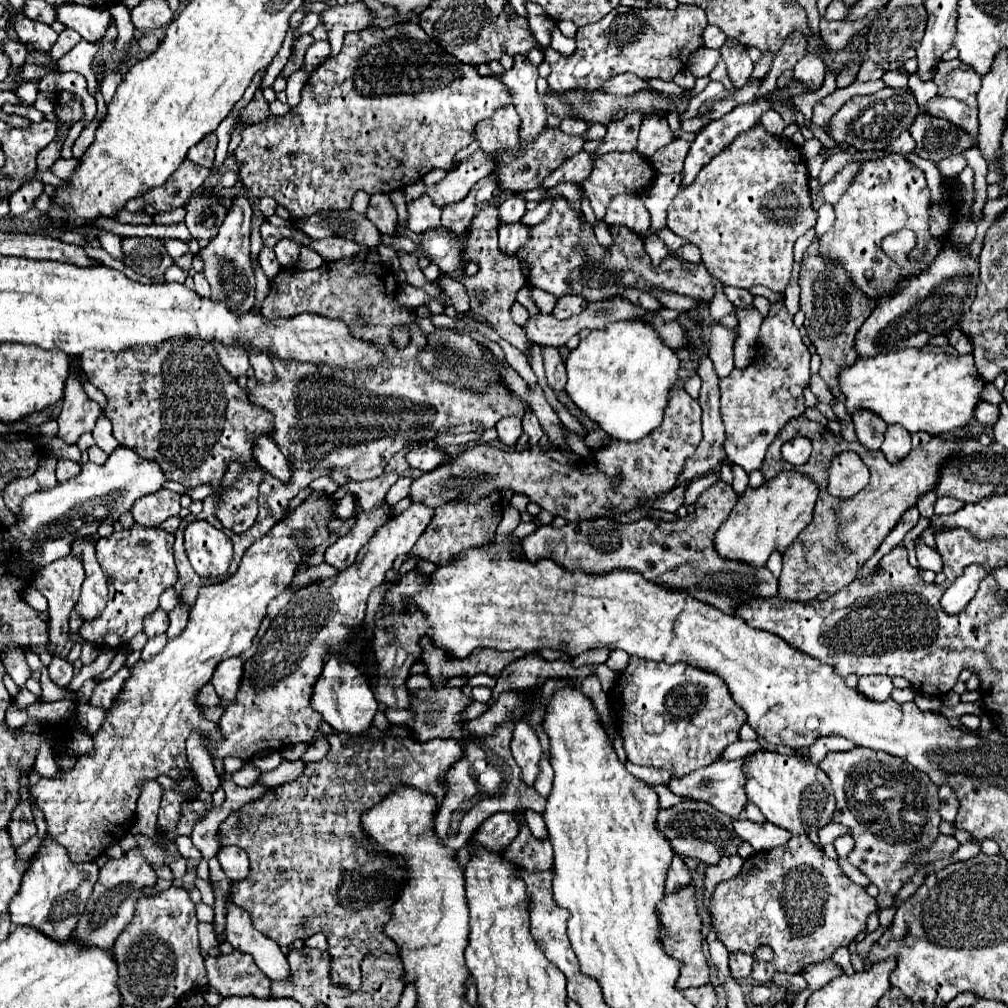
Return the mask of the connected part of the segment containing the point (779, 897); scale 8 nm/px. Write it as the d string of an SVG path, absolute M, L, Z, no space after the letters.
M794 836L782 846L750 856L734 880L720 882L712 896L710 910L718 936L730 952L740 950L752 956L758 946L772 948L774 956L770 962L756 960L752 966L752 978L758 984L768 984L776 972L800 974L808 964L830 960L840 946L848 946L858 932L866 930L866 920L870 912L876 910L876 900L868 896L866 888L854 884L838 862L818 850L808 836Z

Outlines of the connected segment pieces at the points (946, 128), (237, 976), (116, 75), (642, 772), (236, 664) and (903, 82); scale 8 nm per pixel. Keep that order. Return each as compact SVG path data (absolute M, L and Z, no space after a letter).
M918 114L914 124L910 126L910 134L916 142L914 152L926 160L940 162L948 156L962 154L972 148L972 136L952 122L928 114Z
M232 950L220 958L204 960L208 970L208 984L218 990L222 998L228 996L256 996L270 998L270 980L256 968L252 956Z
M114 68L114 70L112 70L110 74L106 74L106 78L102 80L100 90L102 90L102 96L104 96L106 104L110 104L110 100L112 100L112 96L114 96L116 88L118 88L118 84L120 84L120 80L122 80L122 72L120 72L120 68Z
M629 760L626 761L625 767L628 772L644 780L648 784L661 784L668 786L670 774L666 770L634 765Z
M228 658L218 664L214 678L212 678L212 686L216 688L216 694L222 706L228 706L236 700L236 694L242 682L242 674L244 674L244 662L240 658Z
M898 70L894 71L887 71L881 77L881 80L889 87L907 87L908 84L908 77Z

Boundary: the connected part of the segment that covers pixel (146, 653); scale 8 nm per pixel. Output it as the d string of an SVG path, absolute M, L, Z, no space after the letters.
M165 633L149 638L143 650L141 651L141 660L148 660L152 656L158 654L158 652L162 651L166 643L167 637Z

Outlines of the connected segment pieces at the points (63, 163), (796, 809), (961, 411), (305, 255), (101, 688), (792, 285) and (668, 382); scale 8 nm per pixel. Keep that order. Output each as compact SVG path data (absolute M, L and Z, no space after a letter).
M58 160L58 162L54 162L54 166L50 168L52 170L52 174L56 174L58 178L68 178L74 170L76 170L76 166L78 166L78 160Z
M766 750L746 758L746 772L750 776L746 784L748 800L762 810L768 822L792 834L816 832L832 822L836 798L828 776L814 764L796 756L782 756L778 752Z
M924 346L892 350L872 358L858 358L838 374L840 392L846 398L846 410L852 416L858 408L870 410L886 424L900 424L910 434L928 432L932 436L966 426L980 402L984 382L980 380L972 356L948 354L946 348Z
M302 246L300 258L298 258L298 268L302 268L302 270L316 270L322 264L324 264L324 260L320 260L320 256L316 256L316 252L312 252L306 246Z
M123 667L114 676L106 680L106 682L98 682L96 688L94 688L94 692L92 692L90 704L109 709L112 706L113 699L120 692L124 680L129 675L130 670L127 667Z
M794 262L794 270L792 270L792 278L788 282L788 288L784 292L786 298L786 308L790 314L795 315L799 310L800 302L800 286L798 286L798 272L800 272L800 264Z
M608 324L604 332L590 332L588 338L580 340L578 348L574 348L566 358L566 394L570 400L592 420L602 428L608 436L616 440L640 440L646 434L650 434L654 428L660 426L664 404L668 400L670 388L676 384L678 378L678 358L676 354L662 344L662 340L652 332L650 324Z

